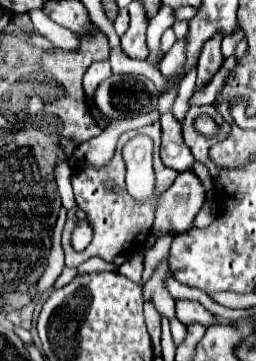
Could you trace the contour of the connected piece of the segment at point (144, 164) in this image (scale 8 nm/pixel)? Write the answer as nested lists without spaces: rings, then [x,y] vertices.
[[[135,136],[123,146],[123,160],[127,166],[127,190],[137,200],[153,196],[153,166],[151,166],[153,142],[149,136]]]

